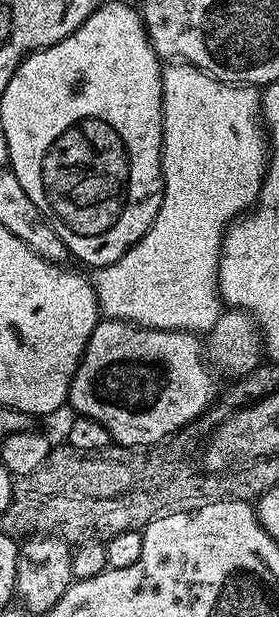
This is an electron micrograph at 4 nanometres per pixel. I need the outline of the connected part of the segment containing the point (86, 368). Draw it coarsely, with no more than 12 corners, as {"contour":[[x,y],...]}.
{"contour":[[104,318],[67,405],[163,443],[216,394],[187,330]]}

